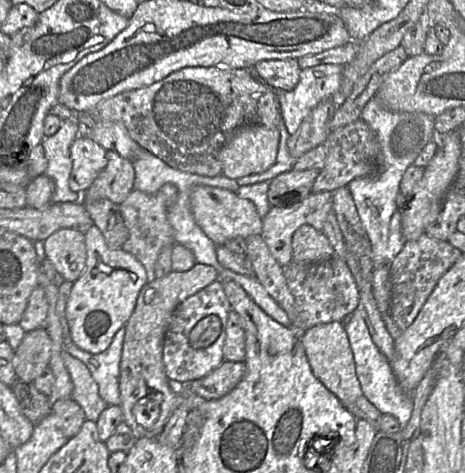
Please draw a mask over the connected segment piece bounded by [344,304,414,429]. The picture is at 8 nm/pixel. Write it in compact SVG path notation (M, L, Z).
M358 305L344 326L353 352L356 376L361 385L363 396L383 415L395 417L403 429L408 424L413 412L412 393L404 392L398 385L390 362L374 344L366 324L366 312L362 305Z

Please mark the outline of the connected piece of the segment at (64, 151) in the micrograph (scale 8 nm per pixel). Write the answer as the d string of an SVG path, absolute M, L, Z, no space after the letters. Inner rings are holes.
M75 118L64 120L59 130L42 141L47 159L45 175L54 182L52 203L81 201L82 193L76 193L69 187L69 176L72 169L70 147L82 133L80 123Z

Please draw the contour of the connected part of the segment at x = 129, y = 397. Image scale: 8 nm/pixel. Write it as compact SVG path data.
M196 263L193 268L191 268L188 271L185 272L170 272L168 275L161 279L155 279L151 282L147 282L142 290L140 291L137 302L134 308L134 311L128 321L126 322L125 325L125 336L124 336L124 343L123 343L123 349L122 349L122 357L121 357L121 362L120 362L120 396L121 396L121 408L123 410L123 415L124 415L124 421L130 426L132 429L134 435L136 438L142 438L142 437L147 437L147 438L158 438L158 436L162 433L164 430L165 425L167 424L169 418L171 417L172 413L178 406L178 397L179 394L174 392L169 383L169 378L167 377L164 369L164 364L163 364L163 345L164 345L164 339L165 335L168 329L168 326L170 324L172 315L176 309L176 307L183 302L185 299L188 297L196 294L198 291L201 289L205 288L209 284L213 283L214 281L218 280L218 274L217 271L209 265L204 265L200 263Z

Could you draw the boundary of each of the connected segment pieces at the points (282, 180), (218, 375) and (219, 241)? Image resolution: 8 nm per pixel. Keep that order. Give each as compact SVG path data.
M289 170L269 182L267 199L270 207L288 208L312 194L319 170Z
M223 360L223 362L201 379L188 387L191 394L203 400L216 400L236 387L245 373L244 362Z
M196 186L191 191L190 204L195 222L216 246L222 246L232 238L245 239L262 233L262 219L253 203L239 198L234 192L211 186Z

